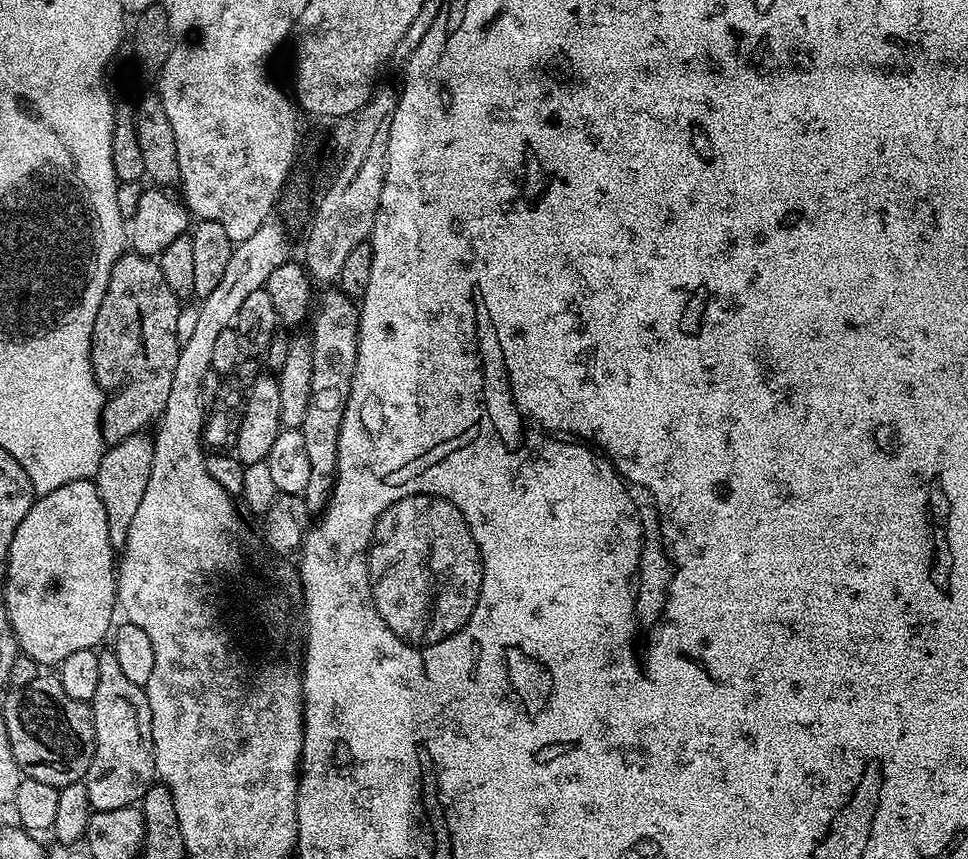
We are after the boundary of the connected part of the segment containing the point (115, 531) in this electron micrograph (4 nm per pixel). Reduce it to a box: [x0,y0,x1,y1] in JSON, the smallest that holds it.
[94,434,154,549]

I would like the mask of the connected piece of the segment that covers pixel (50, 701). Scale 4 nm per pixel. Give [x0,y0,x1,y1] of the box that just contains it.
[2,674,96,789]

